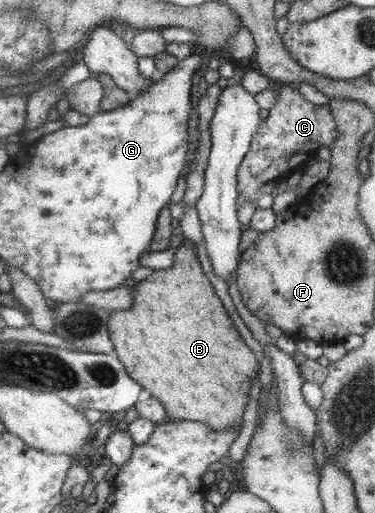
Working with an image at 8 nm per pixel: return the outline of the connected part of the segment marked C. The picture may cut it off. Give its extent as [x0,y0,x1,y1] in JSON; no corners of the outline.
[238,83,337,206]

